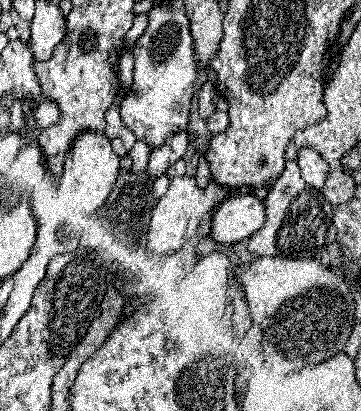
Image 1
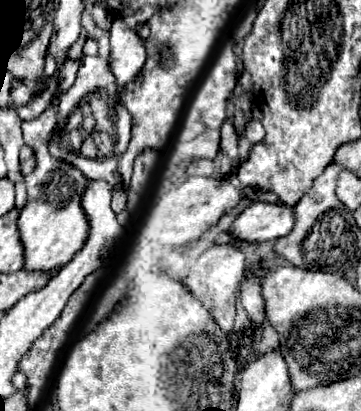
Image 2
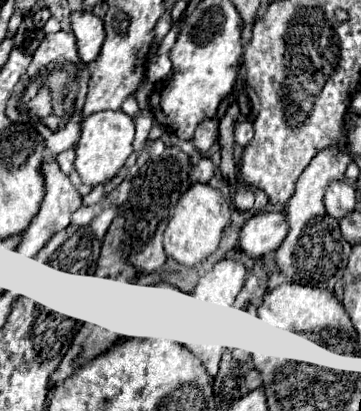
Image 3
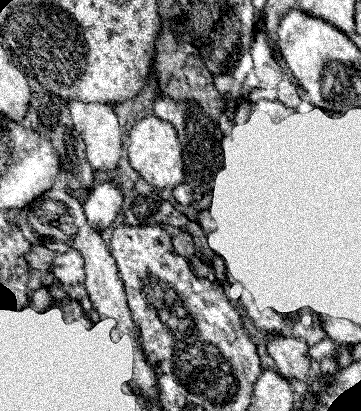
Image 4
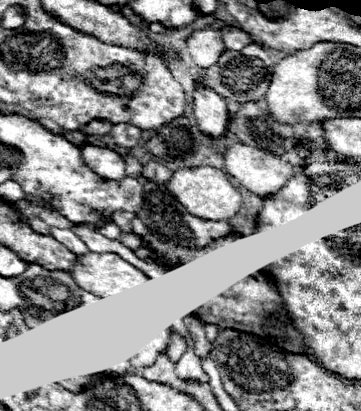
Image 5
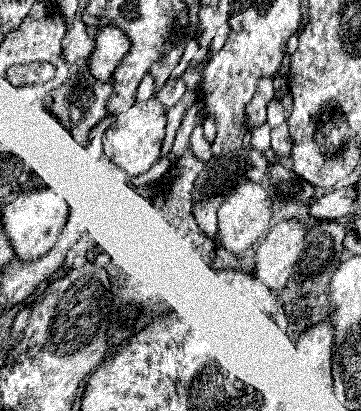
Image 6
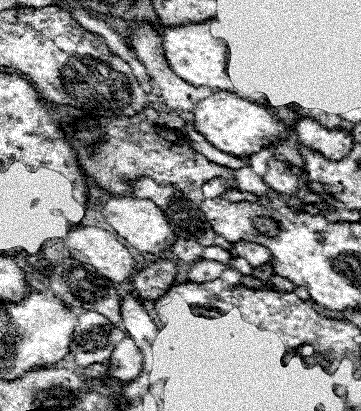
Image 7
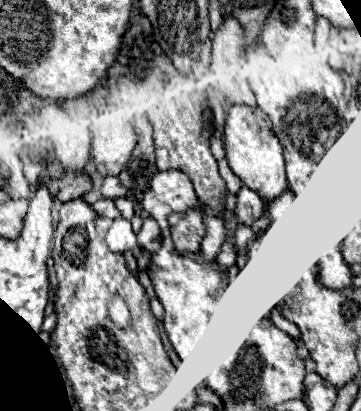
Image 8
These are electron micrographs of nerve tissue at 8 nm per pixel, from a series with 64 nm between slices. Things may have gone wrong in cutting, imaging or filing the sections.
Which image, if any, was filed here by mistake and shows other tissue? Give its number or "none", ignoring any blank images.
none

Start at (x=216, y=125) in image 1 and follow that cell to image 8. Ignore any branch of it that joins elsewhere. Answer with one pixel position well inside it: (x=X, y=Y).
(x=106, y=208)

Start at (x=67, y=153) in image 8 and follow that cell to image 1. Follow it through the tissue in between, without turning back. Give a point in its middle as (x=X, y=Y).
(x=204, y=291)

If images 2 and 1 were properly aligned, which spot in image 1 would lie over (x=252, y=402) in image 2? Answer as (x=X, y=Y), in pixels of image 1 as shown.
(x=260, y=408)

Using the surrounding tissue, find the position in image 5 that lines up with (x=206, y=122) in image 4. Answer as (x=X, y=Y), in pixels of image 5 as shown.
(x=184, y=248)

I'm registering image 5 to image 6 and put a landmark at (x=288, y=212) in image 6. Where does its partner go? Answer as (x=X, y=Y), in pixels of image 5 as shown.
(x=209, y=149)

